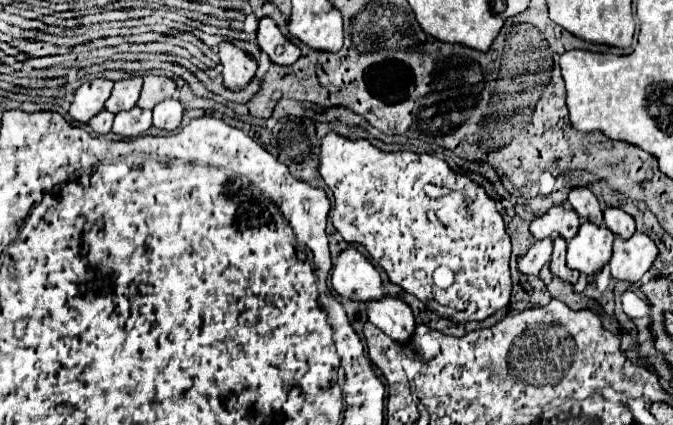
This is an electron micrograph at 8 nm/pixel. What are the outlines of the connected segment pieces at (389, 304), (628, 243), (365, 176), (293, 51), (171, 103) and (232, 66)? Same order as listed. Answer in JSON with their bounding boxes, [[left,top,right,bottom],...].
[[365,296,415,342],[609,232,657,284],[319,132,511,322],[257,16,299,66],[153,98,183,130],[219,42,257,88]]

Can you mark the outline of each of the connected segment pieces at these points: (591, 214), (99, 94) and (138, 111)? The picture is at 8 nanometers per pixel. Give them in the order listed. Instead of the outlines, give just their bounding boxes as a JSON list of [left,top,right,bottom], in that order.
[[569,186,603,224],[69,78,113,122],[113,106,151,138]]

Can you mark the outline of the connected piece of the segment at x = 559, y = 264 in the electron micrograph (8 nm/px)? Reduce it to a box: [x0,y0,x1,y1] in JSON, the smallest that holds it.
[551,236,579,284]

